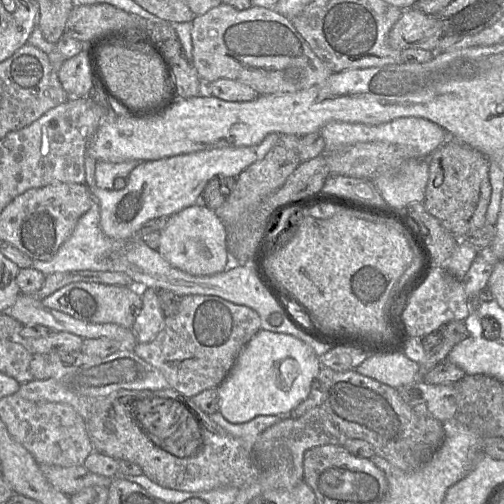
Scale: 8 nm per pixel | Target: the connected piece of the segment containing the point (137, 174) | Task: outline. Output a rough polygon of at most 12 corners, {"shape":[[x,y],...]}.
{"shape":[[281,135],[144,161],[122,189],[91,187],[100,227],[130,240],[200,202]]}

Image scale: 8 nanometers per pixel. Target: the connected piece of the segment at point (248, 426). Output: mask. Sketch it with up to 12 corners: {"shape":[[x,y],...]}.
{"shape":[[219,411],[209,417],[251,451],[259,435],[283,419],[260,415],[234,424]]}

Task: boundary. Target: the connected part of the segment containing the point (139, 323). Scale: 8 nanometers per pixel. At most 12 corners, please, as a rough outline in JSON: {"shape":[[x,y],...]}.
{"shape":[[140,290],[142,306],[130,329],[137,344],[151,342],[165,316],[158,290]]}

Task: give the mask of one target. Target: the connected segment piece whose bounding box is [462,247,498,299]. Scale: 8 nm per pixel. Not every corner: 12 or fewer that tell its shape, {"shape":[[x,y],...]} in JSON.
{"shape":[[478,250],[462,279],[468,299],[487,286],[498,258]]}

